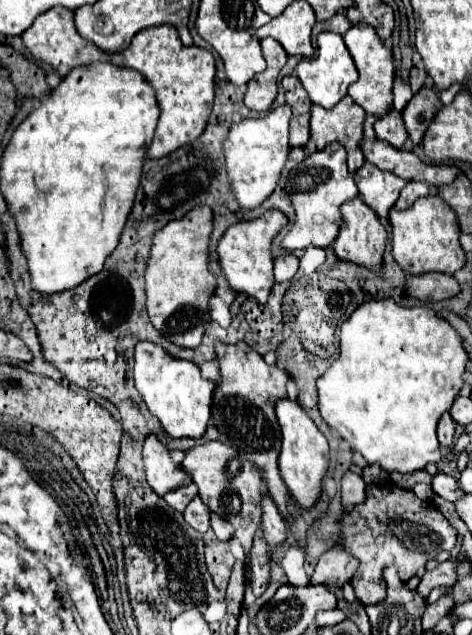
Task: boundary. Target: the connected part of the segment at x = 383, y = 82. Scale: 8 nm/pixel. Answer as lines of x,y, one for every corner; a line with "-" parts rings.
357,24
357,26
351,26
345,34
343,34
343,42
347,46
347,50
351,52
353,60
355,60
355,66
359,70
359,80
353,82
349,86
349,96
365,110
367,118
365,118
365,126
363,126
363,132
365,132
365,138
375,138
375,132
373,132
373,122
377,118
381,118
385,114
385,110
391,106
393,102
393,94
391,94
391,86
393,86
393,56
391,56
391,50
377,38
375,30
371,26
365,26
365,24

